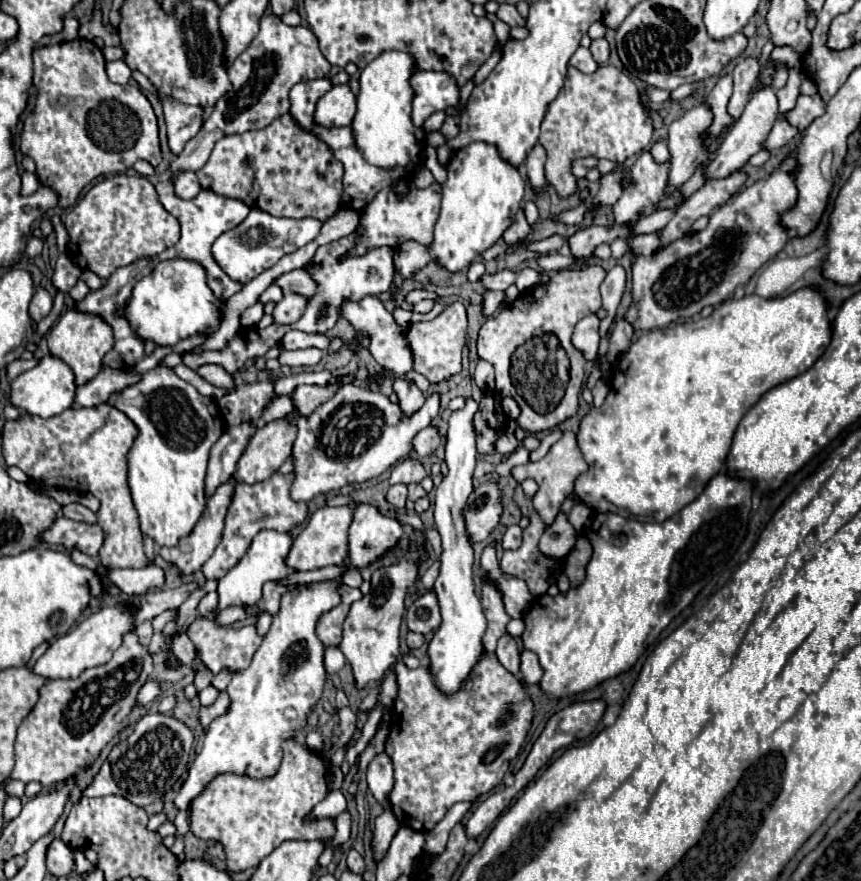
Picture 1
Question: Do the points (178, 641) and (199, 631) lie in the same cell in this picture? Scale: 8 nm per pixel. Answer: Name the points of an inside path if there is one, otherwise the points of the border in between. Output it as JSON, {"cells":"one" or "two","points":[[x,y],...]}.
{"cells":"two","points":[[186,632],[191,641],[193,641],[206,668]]}

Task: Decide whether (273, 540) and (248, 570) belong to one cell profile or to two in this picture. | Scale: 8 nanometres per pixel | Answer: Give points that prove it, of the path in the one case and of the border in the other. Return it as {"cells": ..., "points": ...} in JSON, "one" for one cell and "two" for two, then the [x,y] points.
{"cells":"one","points":[[249,570]]}

